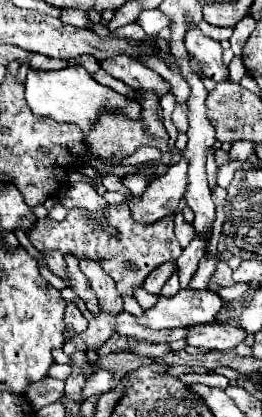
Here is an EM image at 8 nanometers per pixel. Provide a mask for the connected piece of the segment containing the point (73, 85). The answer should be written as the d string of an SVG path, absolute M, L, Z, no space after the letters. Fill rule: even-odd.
M71 65L59 71L33 71L29 69L25 79L25 99L37 115L49 115L59 123L73 123L81 127L81 133L89 137L93 125L103 113L121 113L129 119L141 119L139 101L131 101L109 87L103 87L93 79L93 75L81 67Z

